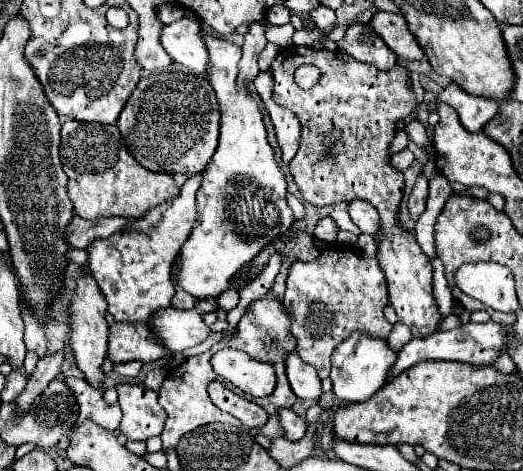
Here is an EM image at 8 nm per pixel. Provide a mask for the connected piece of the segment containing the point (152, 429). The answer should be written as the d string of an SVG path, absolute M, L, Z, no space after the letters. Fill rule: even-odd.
M121 383L115 389L123 411L119 427L123 435L129 441L147 441L153 435L161 435L167 413L159 405L157 393L135 383Z

